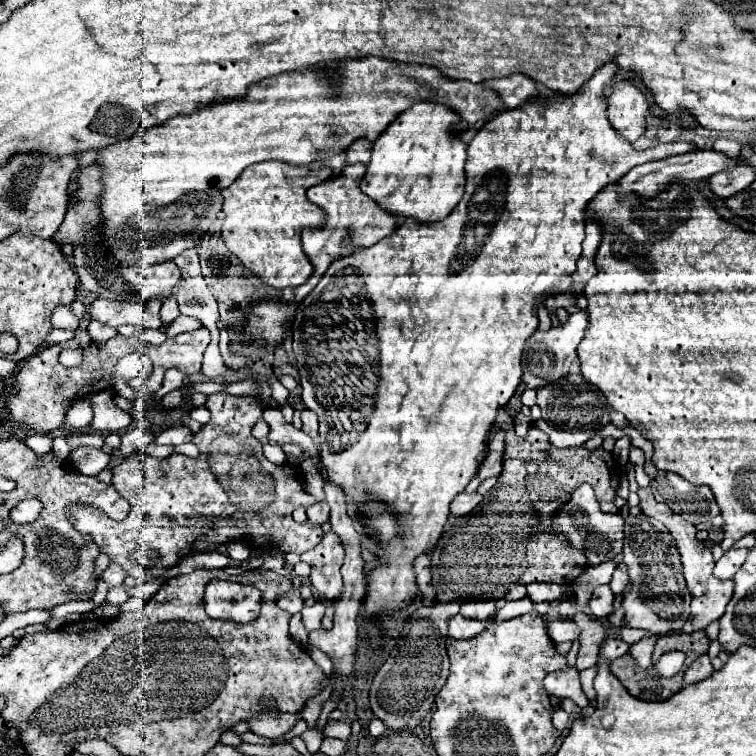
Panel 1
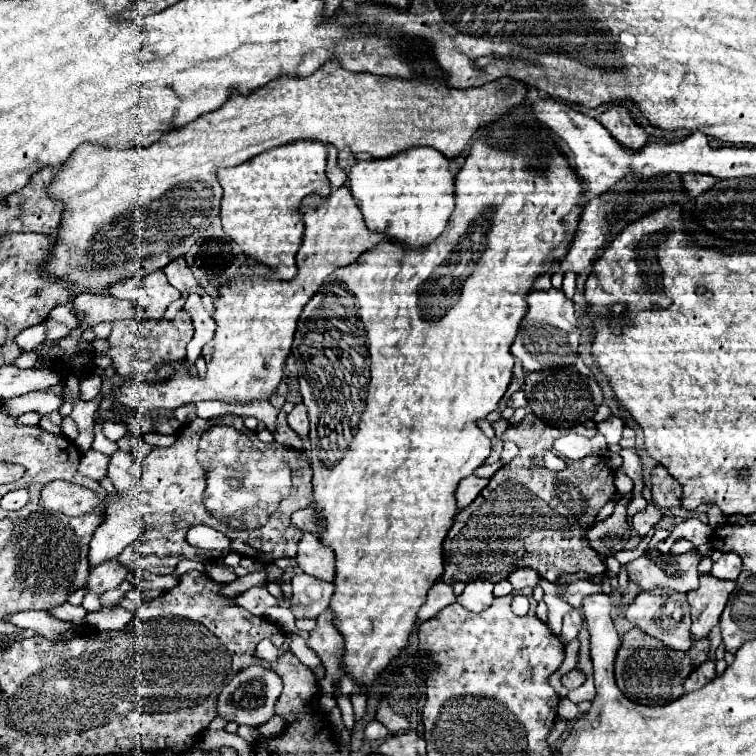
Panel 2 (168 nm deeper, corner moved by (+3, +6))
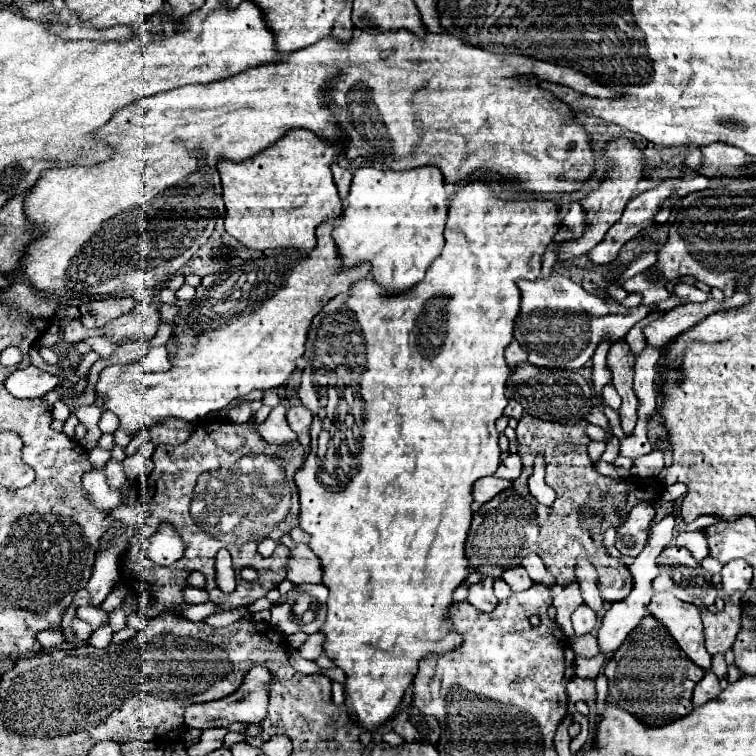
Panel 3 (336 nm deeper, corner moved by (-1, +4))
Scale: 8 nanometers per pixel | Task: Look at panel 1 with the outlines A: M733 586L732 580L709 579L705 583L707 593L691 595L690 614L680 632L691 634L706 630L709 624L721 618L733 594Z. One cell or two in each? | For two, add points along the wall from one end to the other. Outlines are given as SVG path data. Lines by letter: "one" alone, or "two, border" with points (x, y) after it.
A: one

